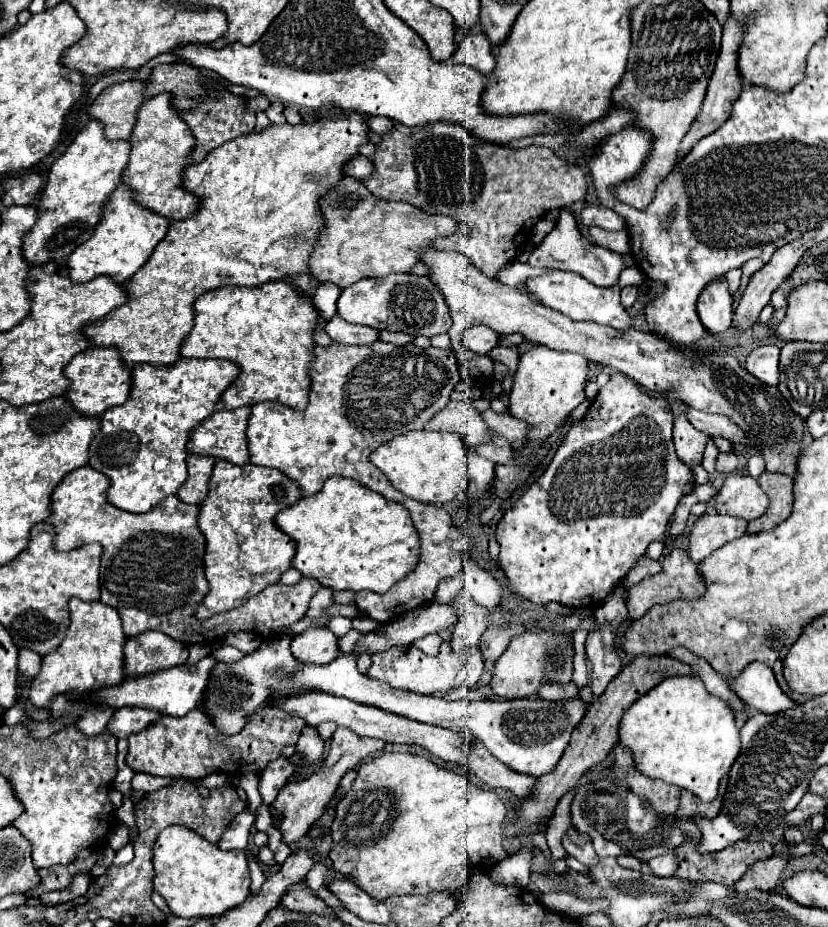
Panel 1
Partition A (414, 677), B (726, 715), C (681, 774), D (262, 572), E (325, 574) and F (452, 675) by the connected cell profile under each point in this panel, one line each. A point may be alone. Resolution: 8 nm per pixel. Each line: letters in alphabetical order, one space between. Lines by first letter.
A F
B C
D
E

